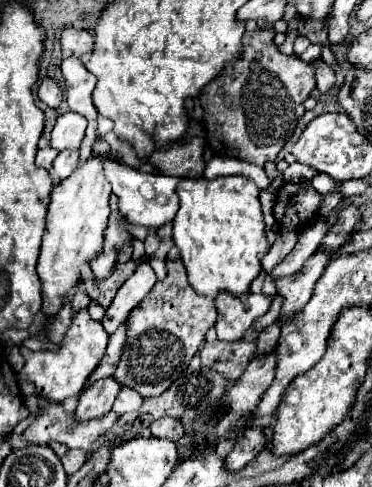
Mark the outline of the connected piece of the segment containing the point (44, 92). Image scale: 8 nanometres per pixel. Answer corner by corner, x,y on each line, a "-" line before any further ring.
45,76
45,78
43,78
43,82
39,84
37,94
39,94
39,98
41,98
47,106
51,106
51,108
57,108
57,106
61,104
61,100
63,100
61,84
59,84
55,78
51,78
51,76

